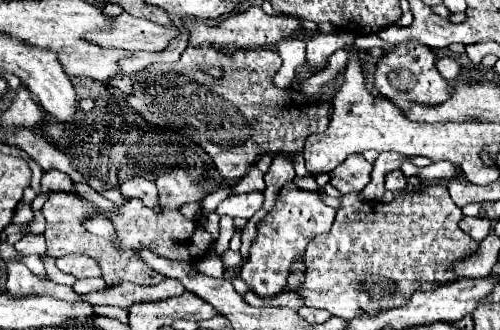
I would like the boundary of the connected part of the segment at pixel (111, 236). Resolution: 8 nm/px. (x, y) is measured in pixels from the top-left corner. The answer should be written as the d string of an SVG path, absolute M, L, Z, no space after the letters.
M95 212L95 214L87 216L87 218L83 218L83 226L85 226L85 230L87 230L87 232L93 232L93 234L97 234L97 236L101 236L101 238L105 238L105 240L109 240L109 242L113 242L115 246L119 246L117 230L115 230L115 226L113 226L111 218L107 218L105 214Z

